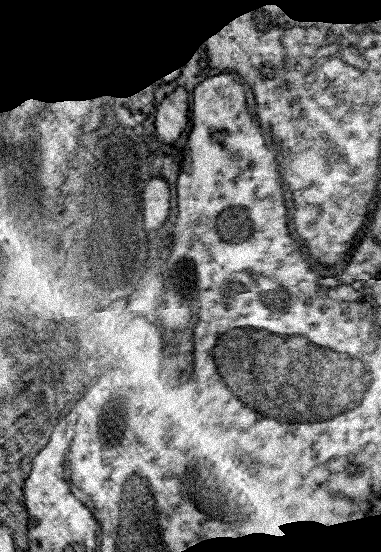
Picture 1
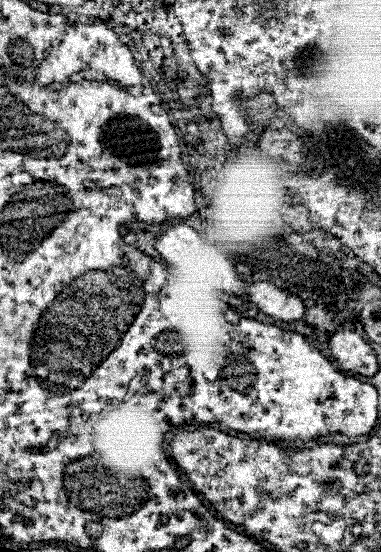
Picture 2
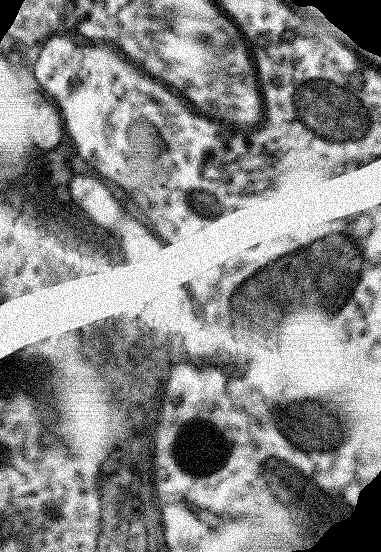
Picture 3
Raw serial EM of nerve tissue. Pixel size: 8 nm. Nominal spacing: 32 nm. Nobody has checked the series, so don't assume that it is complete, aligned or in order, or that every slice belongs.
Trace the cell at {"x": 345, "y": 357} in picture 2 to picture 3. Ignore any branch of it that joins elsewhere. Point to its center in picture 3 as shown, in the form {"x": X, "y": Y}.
{"x": 42, "y": 122}

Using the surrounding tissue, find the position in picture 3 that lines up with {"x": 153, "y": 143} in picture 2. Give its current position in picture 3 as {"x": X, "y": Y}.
{"x": 181, "y": 441}

